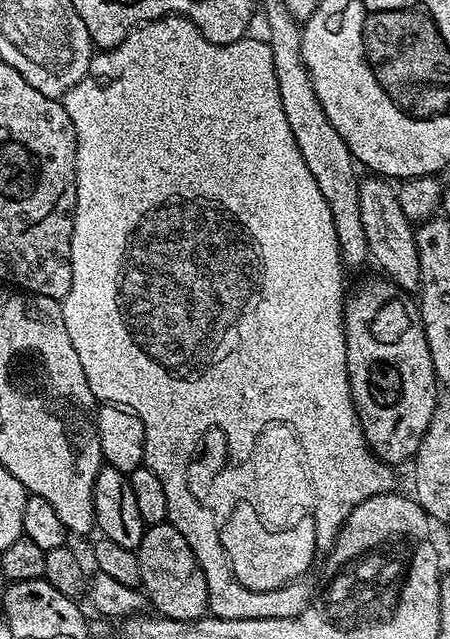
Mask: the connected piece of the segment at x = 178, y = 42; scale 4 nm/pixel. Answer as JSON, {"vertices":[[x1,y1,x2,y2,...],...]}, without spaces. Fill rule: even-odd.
{"vertices":[[168,16,166,18,157,18,154,22,148,22,142,26,136,26,131,33,125,36,125,40,121,40,121,44,117,44,111,50,105,50,96,53,92,57,89,68,85,72,83,79,75,85,68,94,63,95,61,101,65,112,69,112,69,120,73,120,73,128,77,136,77,152,75,153,75,175,77,176,77,204,75,205,75,219,73,220,73,236,71,237,71,271,73,272,73,284,69,288,69,292,61,300,63,308,63,319,65,320,65,329,69,331,69,340,73,340,73,349,77,352,77,360,81,360,81,368,85,368,85,380,89,380,89,388,93,392,96,400,102,400,107,404,117,406,126,406,141,420,141,424,145,428,145,456,144,463,157,476,157,480,161,480,161,488,165,488,165,500,167,501,167,517,170,519,171,526,177,528,177,532,181,532,181,536,185,536,185,541,189,543,189,548,193,548,193,556,197,560,197,564,201,564,201,572,205,572,205,588,207,589,207,608,214,617,224,618,225,620,261,620,262,618,292,618,297,616,307,607,308,602,313,597,313,590,306,586,306,581,296,580,289,582,285,586,279,586,273,592,264,592,252,594,248,589,240,589,236,585,229,582,228,567,224,561,224,552,218,548,218,542,195,542,195,536,203,536,203,534,211,534,213,530,209,527,209,520,199,517,195,502,191,502,191,494,187,494,187,489,183,487,183,458,187,458,187,450,191,450,191,442,195,442,195,438,199,438,199,434,204,428,222,428,228,430,231,438,235,441,235,454,242,452,243,447,251,442,251,433,256,428,265,428,266,426,274,427,281,420,293,420,297,418,301,424,301,432,305,432,305,444,309,444,309,453,311,453,311,470,315,470,315,486,319,490,319,525,320,531,316,541,323,548,330,548,335,544,335,538,339,534,339,530,345,524,345,520,350,516,357,504,361,504,365,500,369,500,369,496,377,496,378,494,390,494,396,489,395,474,390,465,386,462,380,462,375,457,375,453,369,448,369,444,363,435,363,429,359,423,359,417,355,411,355,401,351,395,351,385,349,384,349,376,347,375,347,345,345,344,345,332,343,331,343,307,345,305,345,290,343,294,343,273,345,267,341,256,339,255,339,244,337,242,337,232,333,232,333,212,329,212,329,204,325,204,325,196,321,196,321,188,317,188,317,180,313,180,313,172,309,172,309,168,305,164,305,160,301,156,301,152,297,148,297,140,293,140,293,132,289,128,289,120,285,120,285,108,281,106,281,92,277,88,277,76,273,68,273,52,271,51,271,43,264,40,262,37,251,38,252,36,244,36,239,42,233,44,213,44,210,42,200,30,193,25,187,18,178,16],[215,174,223,176,223,190,231,190,231,198,239,198,239,206,231,206,231,198,223,198,223,190,215,190,215,184,219,180,215,180],[255,182,255,190,247,190,249,184],[247,214,253,214,253,222,247,222],[289,222,327,222,325,226,291,226]]}

